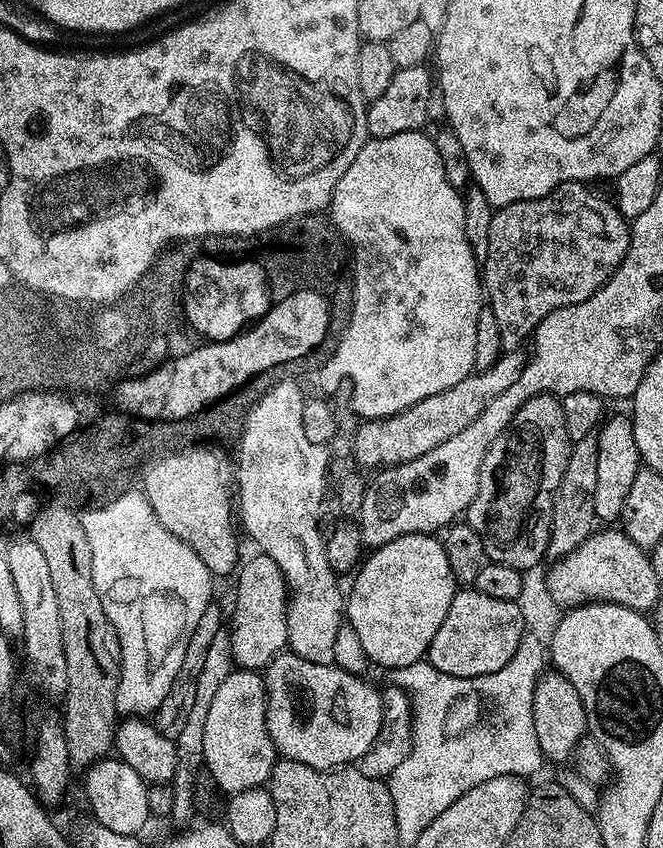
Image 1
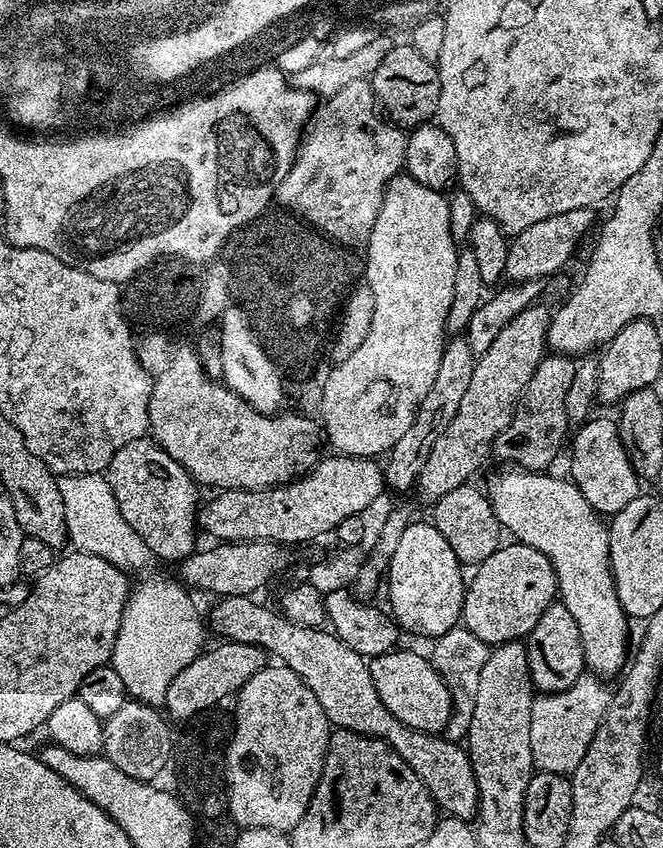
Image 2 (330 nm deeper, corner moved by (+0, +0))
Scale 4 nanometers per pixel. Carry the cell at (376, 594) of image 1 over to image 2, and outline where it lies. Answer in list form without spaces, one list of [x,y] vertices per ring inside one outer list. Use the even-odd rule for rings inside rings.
[[[409,522],[386,569],[387,607],[392,619],[405,633],[427,638],[441,636],[457,627],[462,620],[466,587],[466,576],[460,571],[459,558],[431,522]]]

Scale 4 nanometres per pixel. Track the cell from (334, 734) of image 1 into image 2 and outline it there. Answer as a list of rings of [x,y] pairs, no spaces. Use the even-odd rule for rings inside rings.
[[[393,650],[381,656],[371,657],[370,667],[374,686],[378,690],[378,698],[382,698],[386,710],[390,710],[394,718],[406,722],[406,726],[414,726],[414,730],[423,732],[443,733],[448,727],[448,719],[452,717],[452,689],[446,686],[446,682],[440,677],[427,655],[419,656],[416,652],[400,651]]]

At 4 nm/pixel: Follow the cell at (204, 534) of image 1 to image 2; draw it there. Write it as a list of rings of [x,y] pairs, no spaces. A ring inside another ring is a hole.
[[[135,440],[114,454],[106,469],[106,487],[114,494],[122,518],[130,522],[130,530],[146,542],[153,557],[159,560],[179,562],[197,551],[198,533],[198,485],[183,468],[155,440]]]

